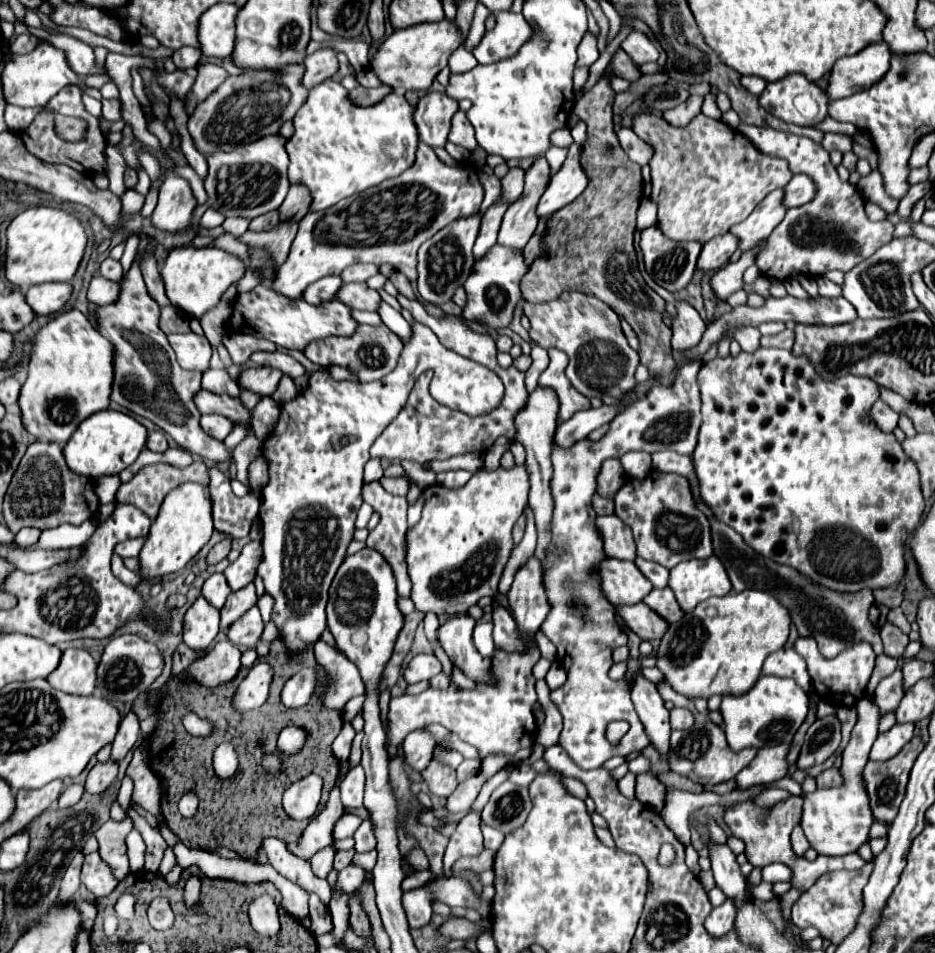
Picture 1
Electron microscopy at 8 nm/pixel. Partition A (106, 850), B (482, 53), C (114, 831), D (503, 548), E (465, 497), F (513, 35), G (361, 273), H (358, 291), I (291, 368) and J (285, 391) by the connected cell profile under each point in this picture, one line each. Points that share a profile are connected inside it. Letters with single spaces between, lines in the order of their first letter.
A C
B F
D E
G
H
I
J

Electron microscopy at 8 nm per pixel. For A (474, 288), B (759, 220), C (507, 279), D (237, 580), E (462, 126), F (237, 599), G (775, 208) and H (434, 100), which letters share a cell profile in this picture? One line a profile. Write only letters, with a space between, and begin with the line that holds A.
A C
B G
D
E
F
H

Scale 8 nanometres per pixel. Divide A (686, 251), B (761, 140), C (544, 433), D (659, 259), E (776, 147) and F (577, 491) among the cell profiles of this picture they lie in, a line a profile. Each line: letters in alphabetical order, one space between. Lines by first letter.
A D
B E
C
F

